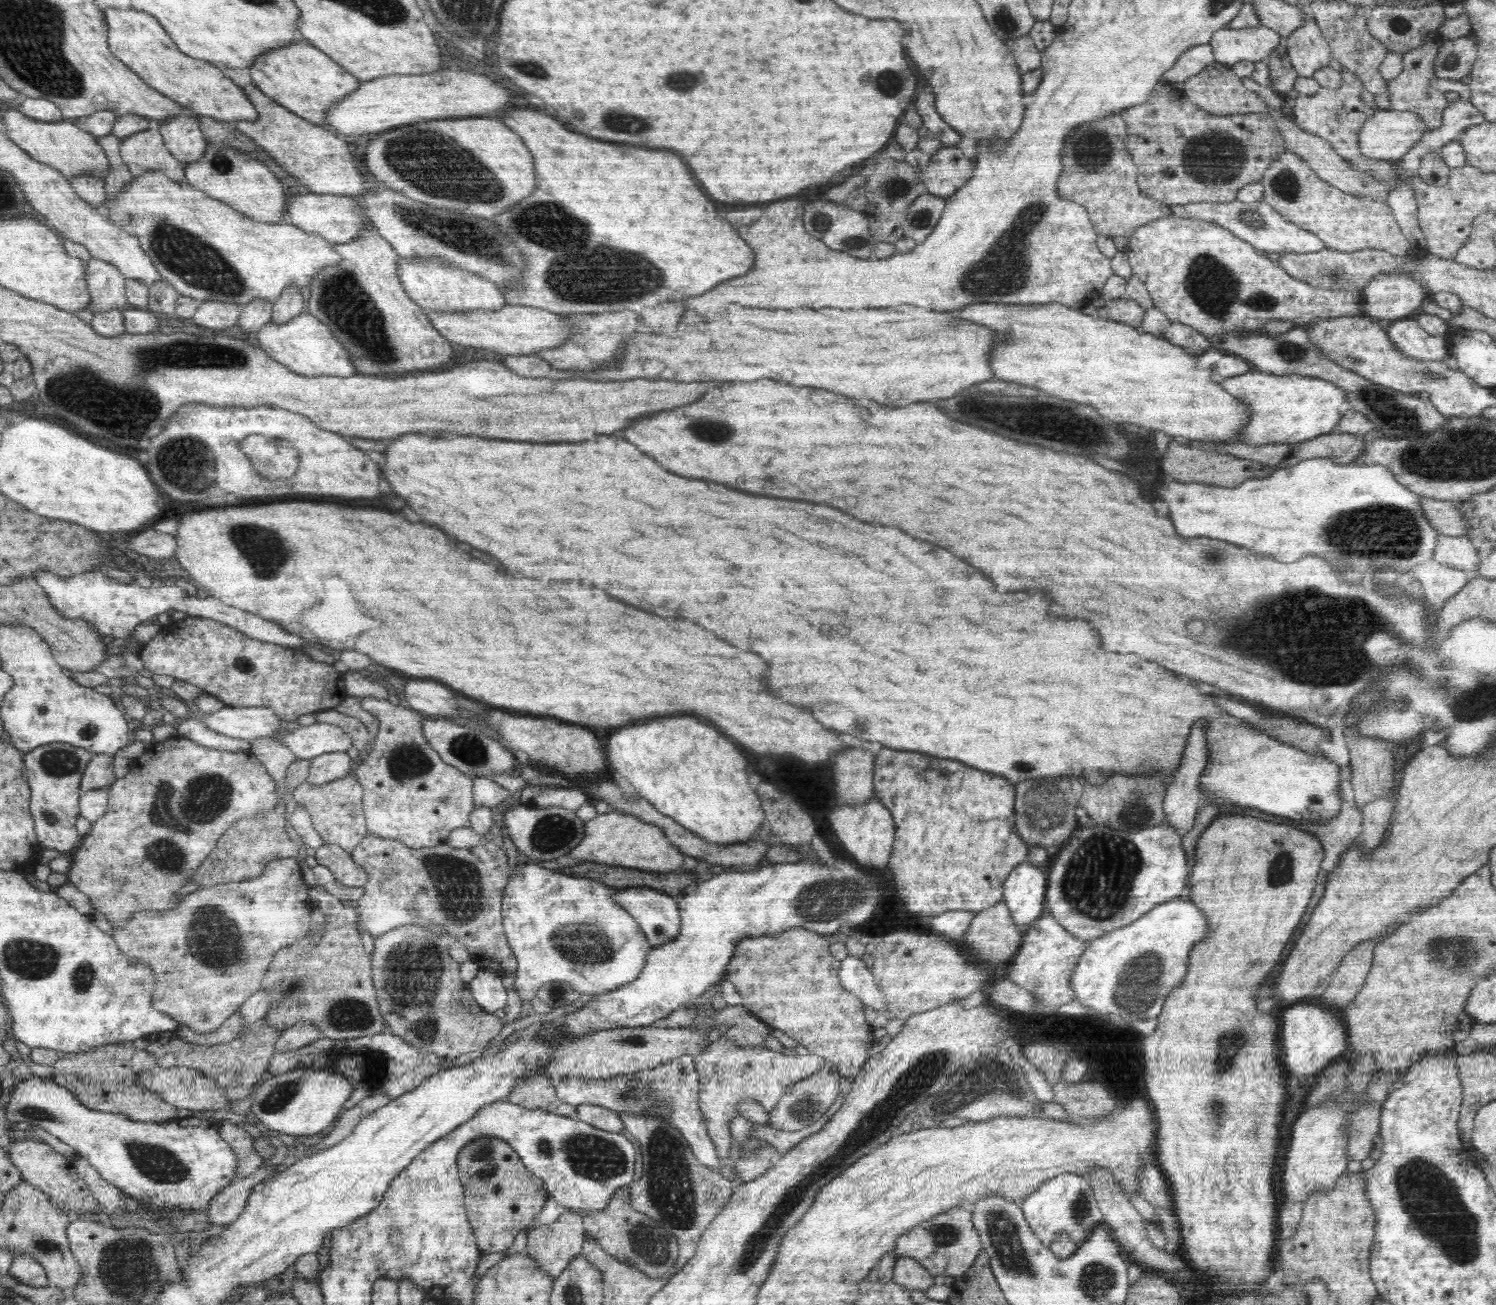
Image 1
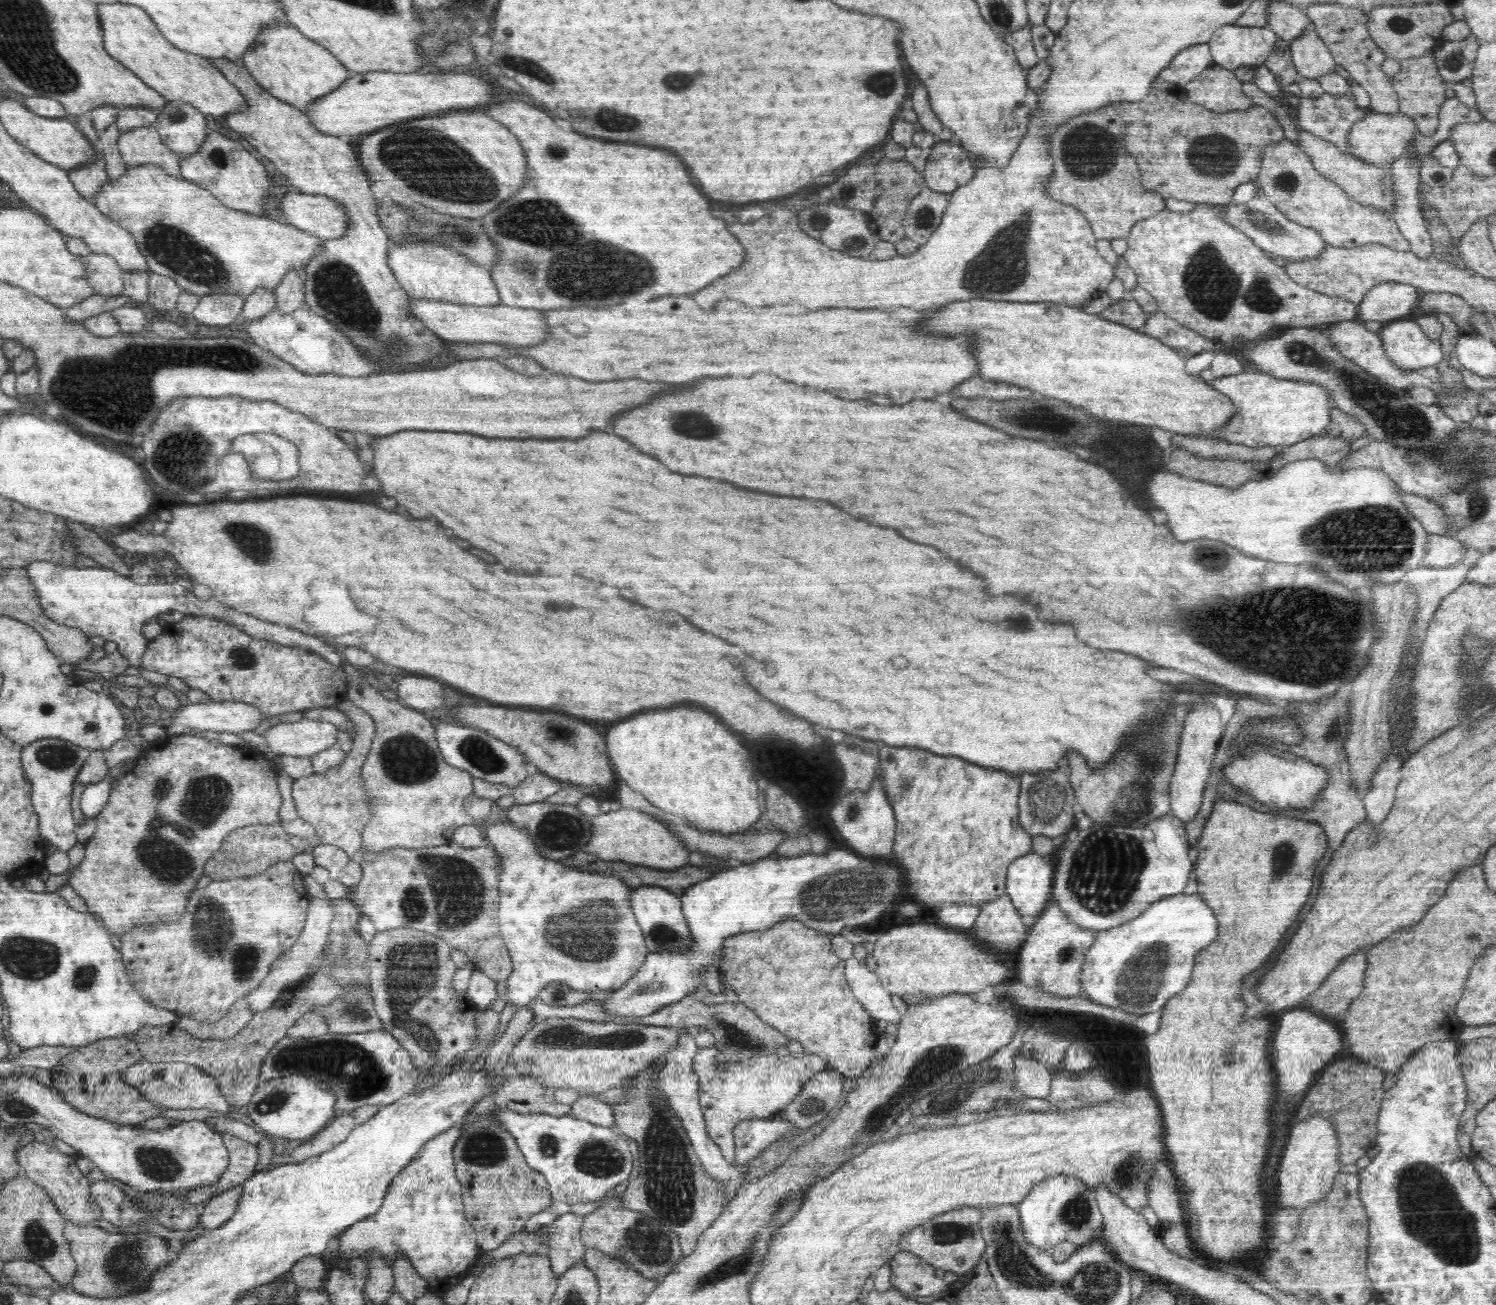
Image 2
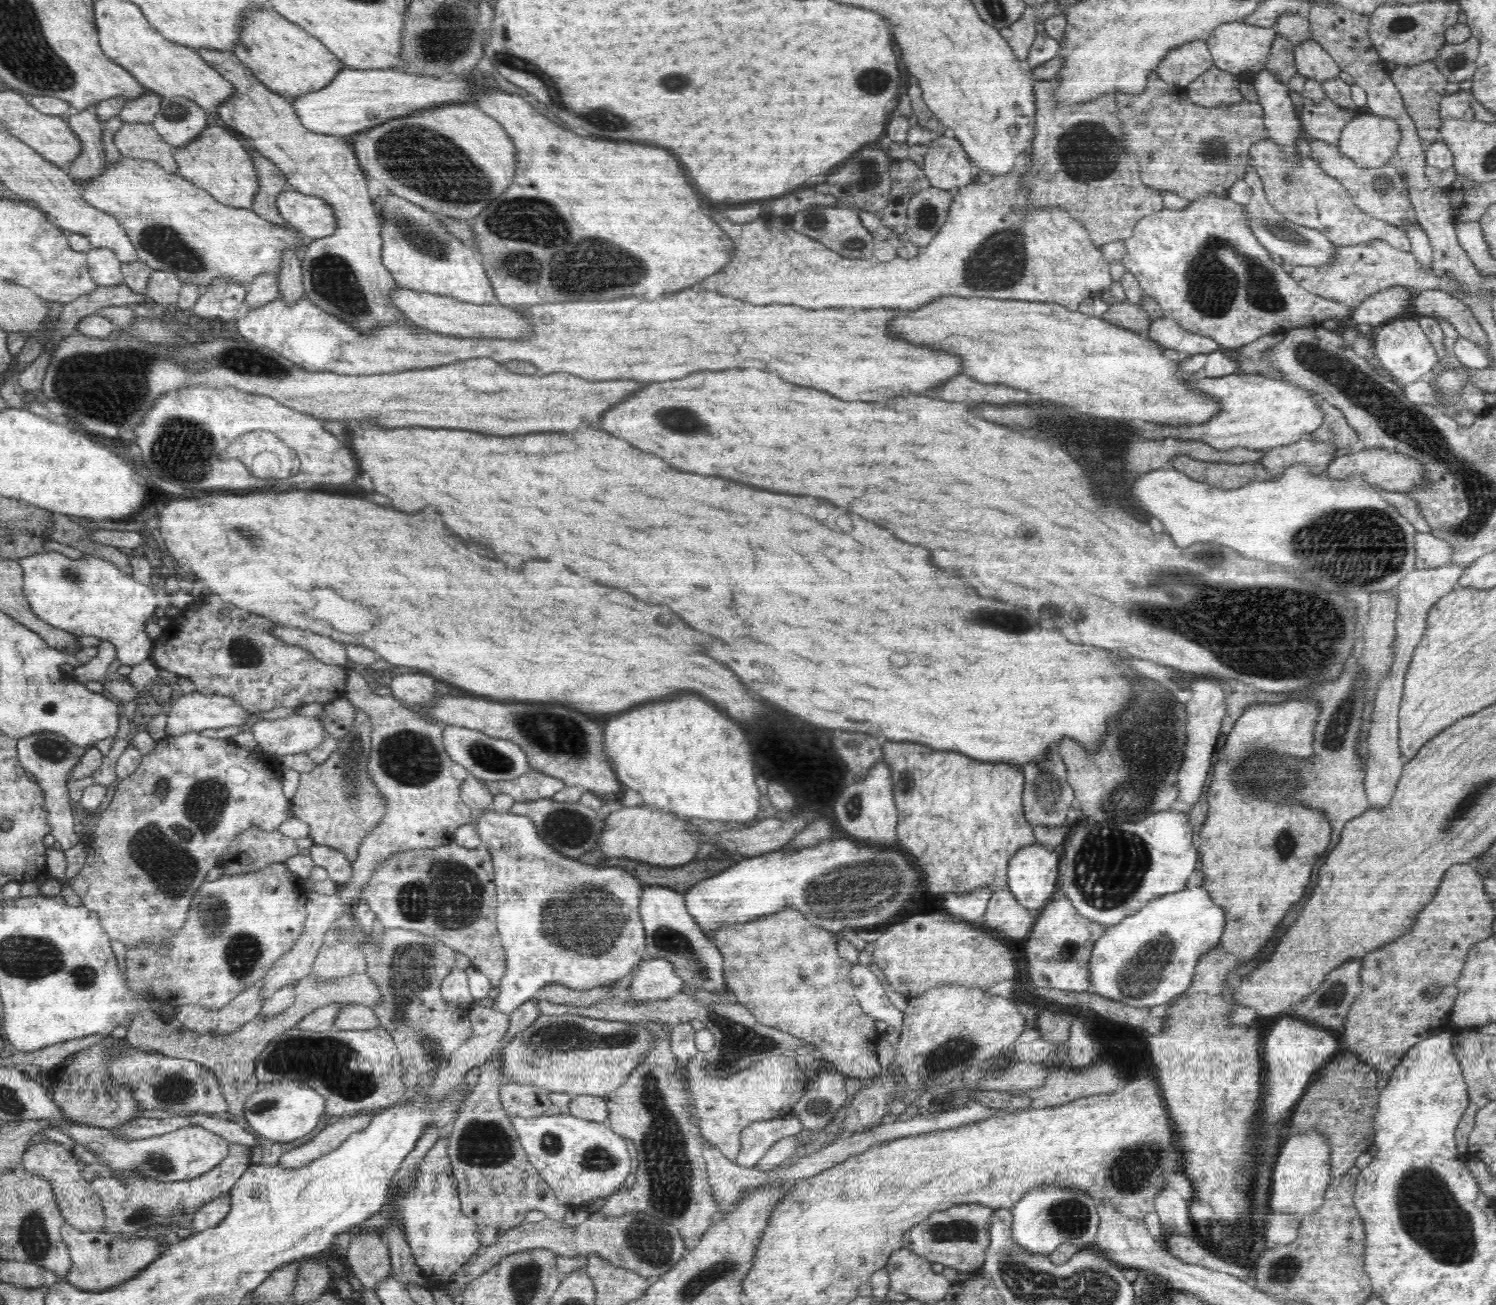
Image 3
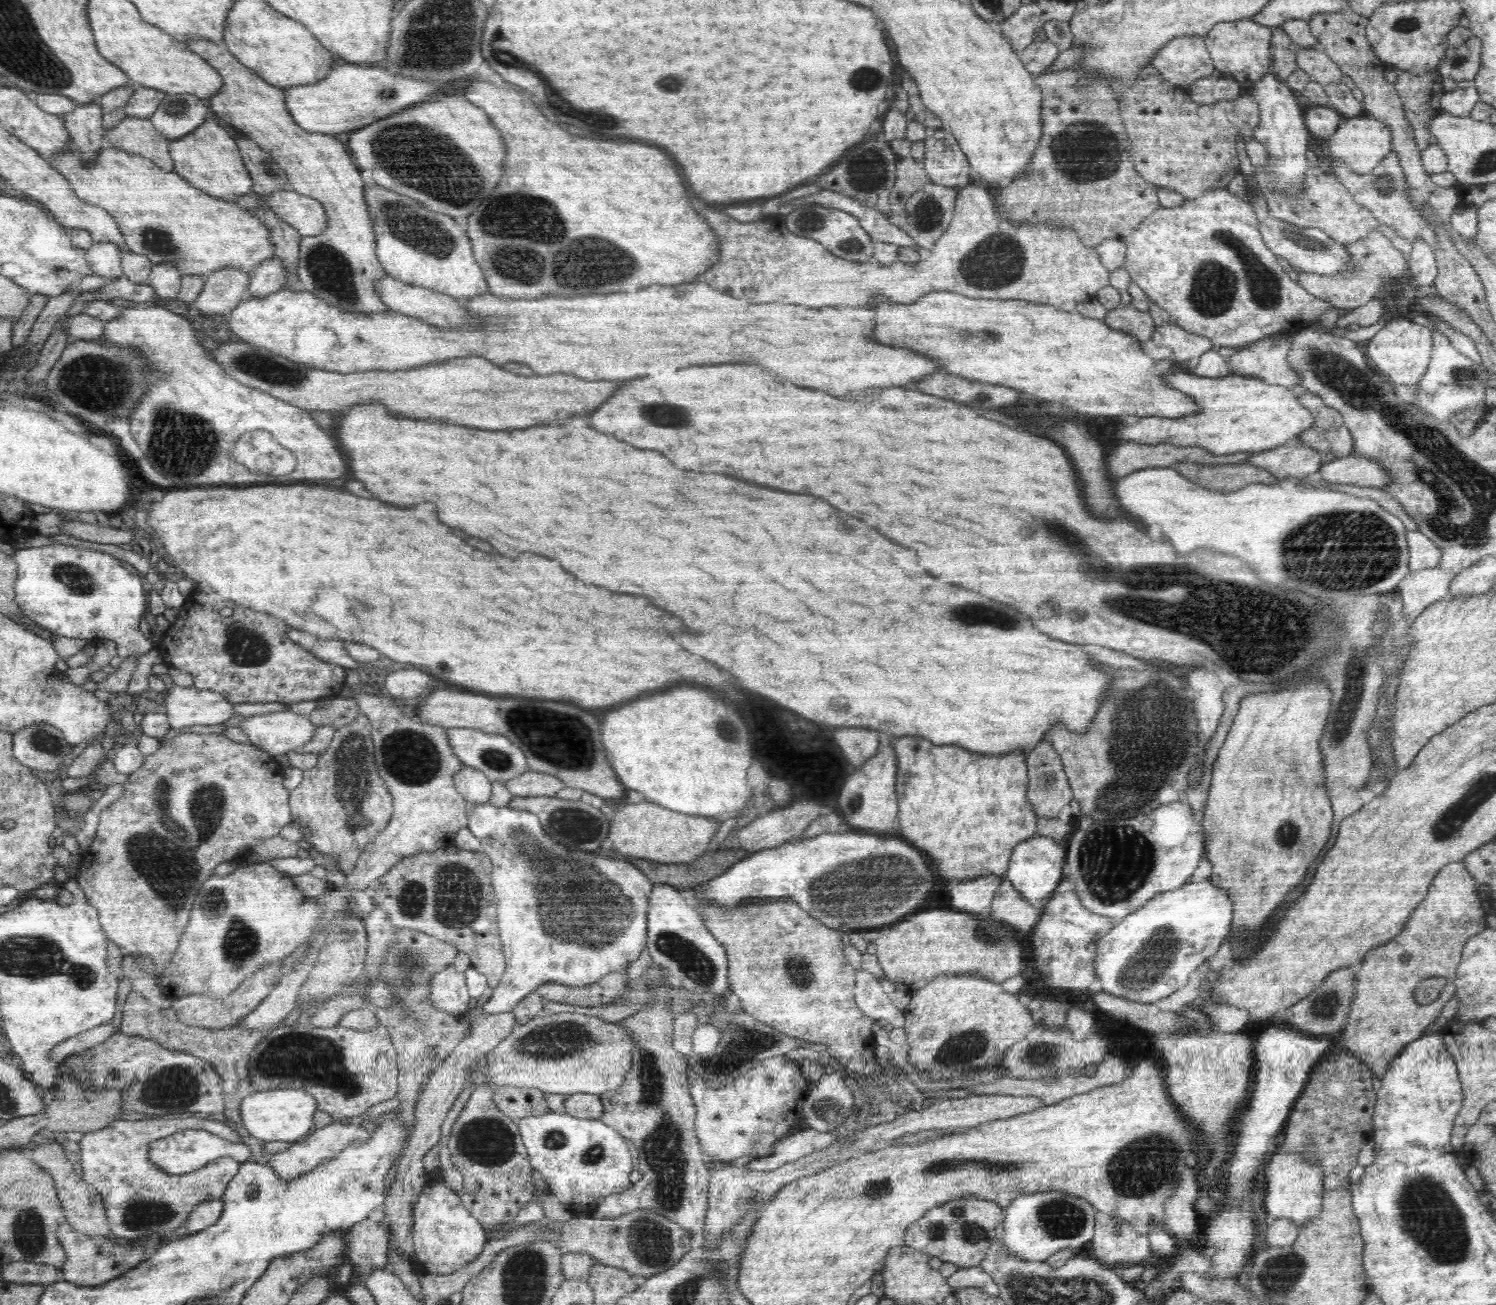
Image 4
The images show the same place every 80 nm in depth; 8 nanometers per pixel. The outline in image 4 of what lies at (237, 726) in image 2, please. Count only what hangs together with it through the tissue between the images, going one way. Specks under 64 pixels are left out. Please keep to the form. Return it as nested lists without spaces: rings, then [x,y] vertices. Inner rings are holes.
[[[176,685],[163,692],[163,699],[162,710],[167,712],[170,728],[223,724],[228,719],[237,720],[239,717],[232,708],[232,702],[212,690]]]

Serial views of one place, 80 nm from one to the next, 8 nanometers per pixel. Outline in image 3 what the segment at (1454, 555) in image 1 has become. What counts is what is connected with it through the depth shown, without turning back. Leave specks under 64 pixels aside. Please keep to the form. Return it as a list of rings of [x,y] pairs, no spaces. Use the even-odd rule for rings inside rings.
[[[1416,533],[1413,536],[1415,548],[1415,568],[1439,567],[1448,565],[1453,550],[1445,540],[1436,538],[1432,533]]]

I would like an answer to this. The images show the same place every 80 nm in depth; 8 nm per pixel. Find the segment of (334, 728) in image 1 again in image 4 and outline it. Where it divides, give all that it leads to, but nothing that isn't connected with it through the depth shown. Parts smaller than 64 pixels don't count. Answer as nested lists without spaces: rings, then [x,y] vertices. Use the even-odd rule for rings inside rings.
[[[291,709],[255,716],[239,716],[240,730],[253,745],[271,755],[289,753],[311,741],[315,724],[308,716],[294,713]]]

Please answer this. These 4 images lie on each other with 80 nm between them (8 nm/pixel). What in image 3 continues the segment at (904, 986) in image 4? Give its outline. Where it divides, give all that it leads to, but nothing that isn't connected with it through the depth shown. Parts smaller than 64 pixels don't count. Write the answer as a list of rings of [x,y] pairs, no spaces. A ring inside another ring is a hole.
[[[948,913],[916,914],[906,922],[894,924],[888,930],[872,932],[876,934],[873,957],[880,970],[884,973],[888,986],[901,992],[906,999],[916,998],[923,992],[938,985],[964,985],[988,988],[1001,980],[1016,978],[1016,958],[1012,948],[995,932],[988,932],[983,927],[968,924],[960,919],[950,917]]]

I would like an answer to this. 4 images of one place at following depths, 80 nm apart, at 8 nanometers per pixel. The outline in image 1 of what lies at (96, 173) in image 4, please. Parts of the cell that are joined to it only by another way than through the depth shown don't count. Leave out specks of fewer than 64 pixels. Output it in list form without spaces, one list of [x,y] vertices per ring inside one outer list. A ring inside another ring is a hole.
[[[146,171],[140,176],[133,177],[123,191],[103,200],[101,210],[117,227],[139,238],[142,250],[150,257],[154,268],[160,273],[162,279],[168,281],[172,287],[179,292],[180,296],[190,297],[199,303],[204,301],[222,301],[238,303],[238,305],[244,306],[254,299],[264,299],[272,303],[280,296],[284,288],[288,288],[288,286],[298,287],[300,292],[307,294],[312,277],[316,273],[319,273],[319,270],[322,270],[325,266],[338,264],[341,259],[341,256],[332,248],[332,243],[328,242],[323,236],[308,233],[290,222],[256,222],[248,215],[234,210],[231,206],[224,204],[222,201],[209,197],[204,191],[196,190],[190,183],[172,181],[171,178],[168,178],[168,175],[164,175],[164,173],[160,171]]]

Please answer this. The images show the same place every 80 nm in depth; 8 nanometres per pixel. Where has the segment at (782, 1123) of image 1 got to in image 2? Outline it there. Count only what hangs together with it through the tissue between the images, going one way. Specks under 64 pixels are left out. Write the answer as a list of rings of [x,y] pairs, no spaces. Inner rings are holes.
[[[827,1068],[816,1073],[804,1084],[800,1094],[777,1113],[778,1119],[794,1123],[798,1128],[809,1128],[815,1122],[824,1120],[842,1098],[843,1078],[836,1069]]]

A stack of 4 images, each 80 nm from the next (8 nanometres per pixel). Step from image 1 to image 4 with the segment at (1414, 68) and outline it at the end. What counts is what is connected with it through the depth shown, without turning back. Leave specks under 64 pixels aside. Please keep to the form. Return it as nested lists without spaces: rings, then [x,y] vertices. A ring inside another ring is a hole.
[[[1401,69],[1398,72],[1395,89],[1403,100],[1403,109],[1415,142],[1423,148],[1435,140],[1427,126],[1441,110],[1441,96],[1446,92],[1442,86],[1443,76],[1436,70],[1430,70],[1424,76]]]

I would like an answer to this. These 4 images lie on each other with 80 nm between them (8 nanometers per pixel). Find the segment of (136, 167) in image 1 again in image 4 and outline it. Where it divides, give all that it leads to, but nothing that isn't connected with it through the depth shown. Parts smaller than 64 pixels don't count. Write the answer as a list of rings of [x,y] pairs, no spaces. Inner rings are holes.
[[[128,118],[105,130],[104,139],[110,146],[127,153],[149,158],[163,171],[173,172],[173,160],[169,153],[169,140],[158,132],[148,118]]]

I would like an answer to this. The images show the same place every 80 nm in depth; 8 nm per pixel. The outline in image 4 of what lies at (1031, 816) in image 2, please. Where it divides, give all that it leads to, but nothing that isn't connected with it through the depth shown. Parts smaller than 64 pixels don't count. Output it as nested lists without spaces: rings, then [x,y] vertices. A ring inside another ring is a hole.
[[[1042,740],[1034,746],[1034,750],[1029,752],[1026,757],[1028,788],[1026,796],[1038,818],[1058,818],[1058,815],[1065,806],[1074,799],[1070,783],[1063,769],[1061,756],[1052,748],[1048,740]]]

